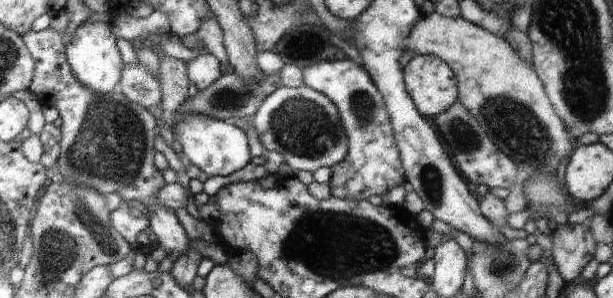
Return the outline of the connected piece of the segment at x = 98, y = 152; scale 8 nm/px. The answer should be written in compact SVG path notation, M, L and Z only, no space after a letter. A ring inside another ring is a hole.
M49 27L38 32L29 29L22 35L37 64L31 91L44 106L54 105L62 119L57 178L65 183L75 183L75 187L91 187L103 195L119 193L122 201L142 209L146 206L143 210L148 217L148 226L155 233L155 244L183 253L190 239L175 210L165 207L159 199L159 191L165 187L166 181L153 163L156 152L153 145L158 129L155 117L147 108L131 103L121 91L105 95L95 93L83 84L66 58L64 32Z

